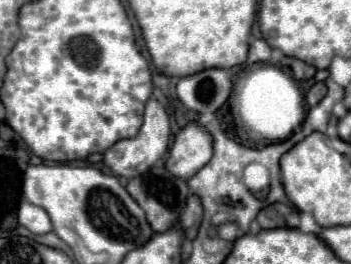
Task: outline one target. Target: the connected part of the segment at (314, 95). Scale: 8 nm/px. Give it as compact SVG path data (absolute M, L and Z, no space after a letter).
M315 83L315 85L309 89L309 93L307 93L307 103L309 103L309 105L317 105L325 95L327 95L325 83Z

